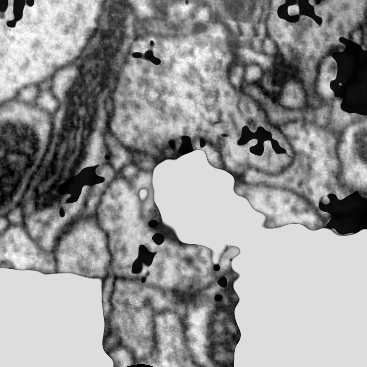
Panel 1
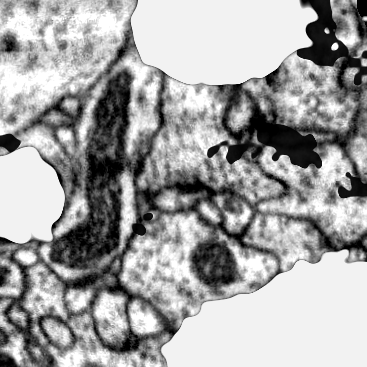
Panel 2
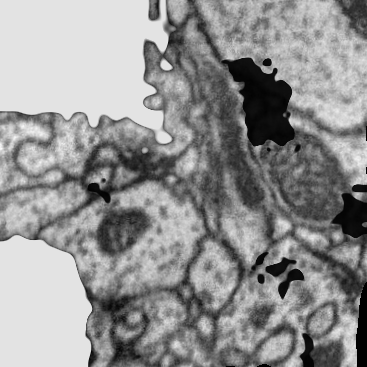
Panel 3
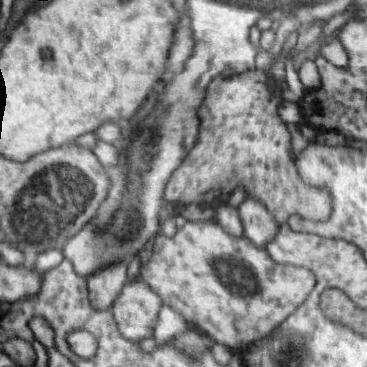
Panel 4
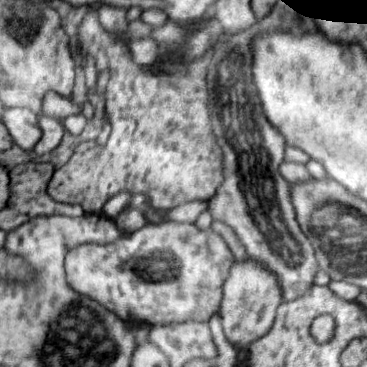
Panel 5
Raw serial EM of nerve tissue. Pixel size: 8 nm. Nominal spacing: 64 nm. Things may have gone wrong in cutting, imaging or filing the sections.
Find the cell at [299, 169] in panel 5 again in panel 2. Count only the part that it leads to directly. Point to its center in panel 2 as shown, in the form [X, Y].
[66, 135]

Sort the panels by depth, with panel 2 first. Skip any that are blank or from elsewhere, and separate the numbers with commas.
2, 4, 3, 1, 5

